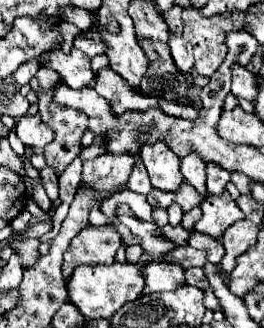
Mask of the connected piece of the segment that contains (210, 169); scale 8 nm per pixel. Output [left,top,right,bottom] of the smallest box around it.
[207,163,231,195]

